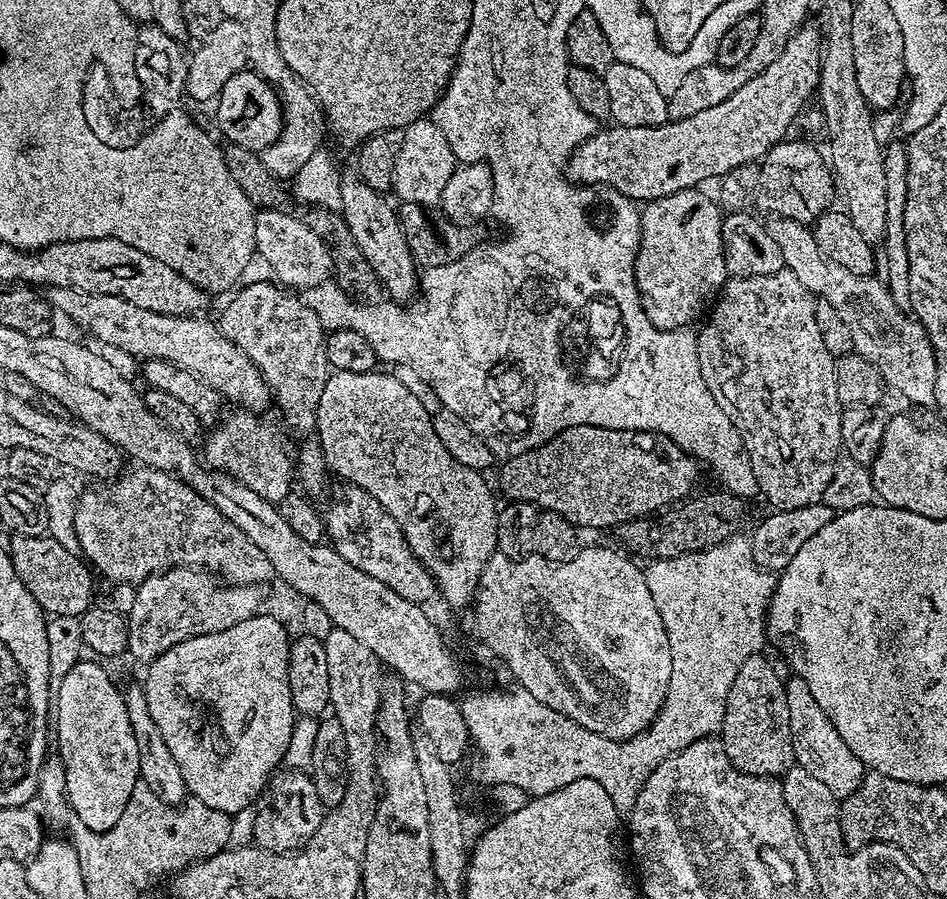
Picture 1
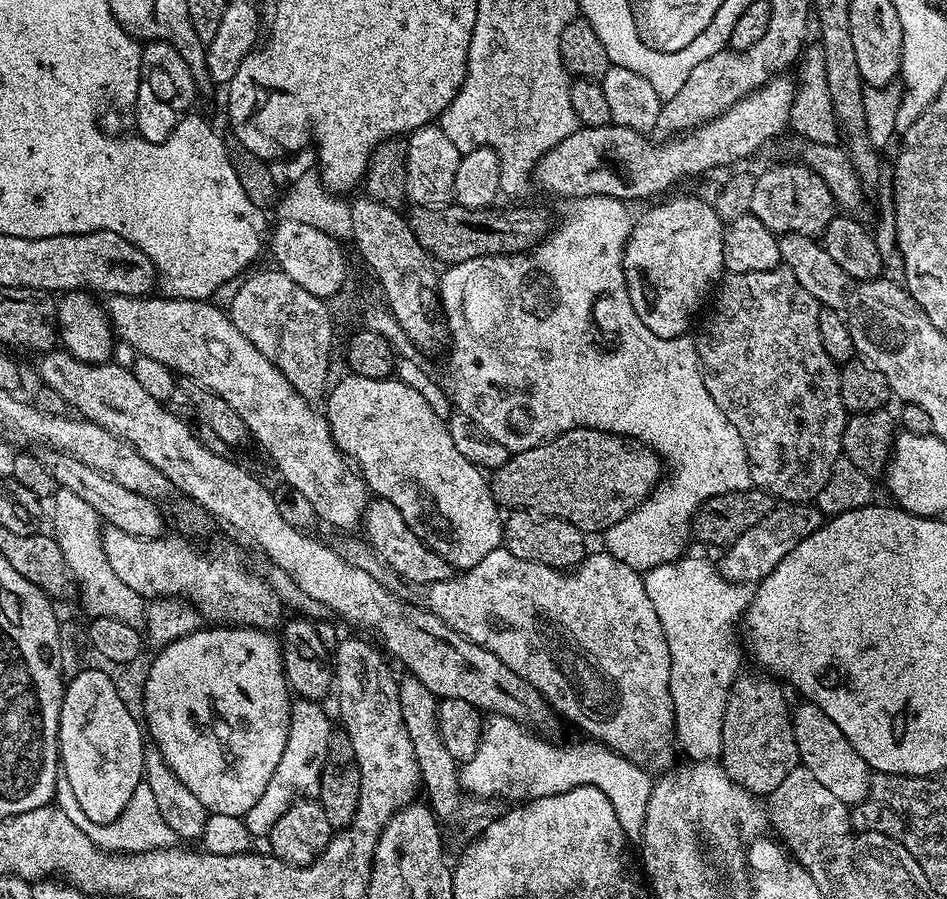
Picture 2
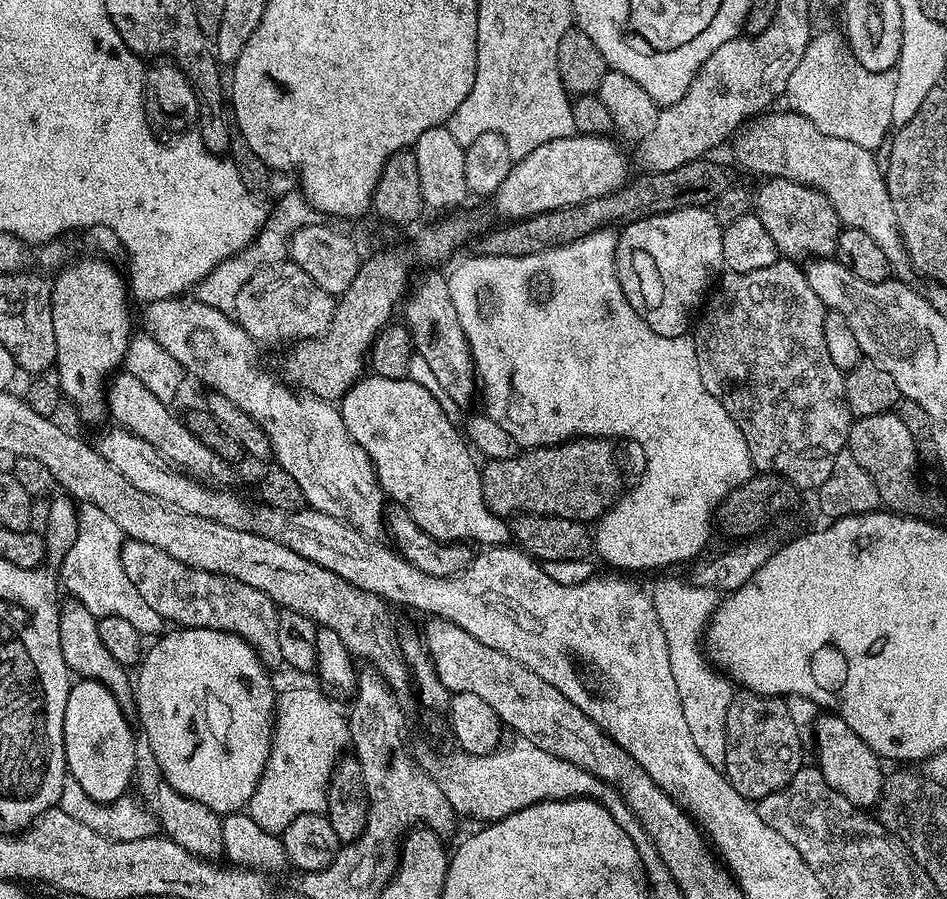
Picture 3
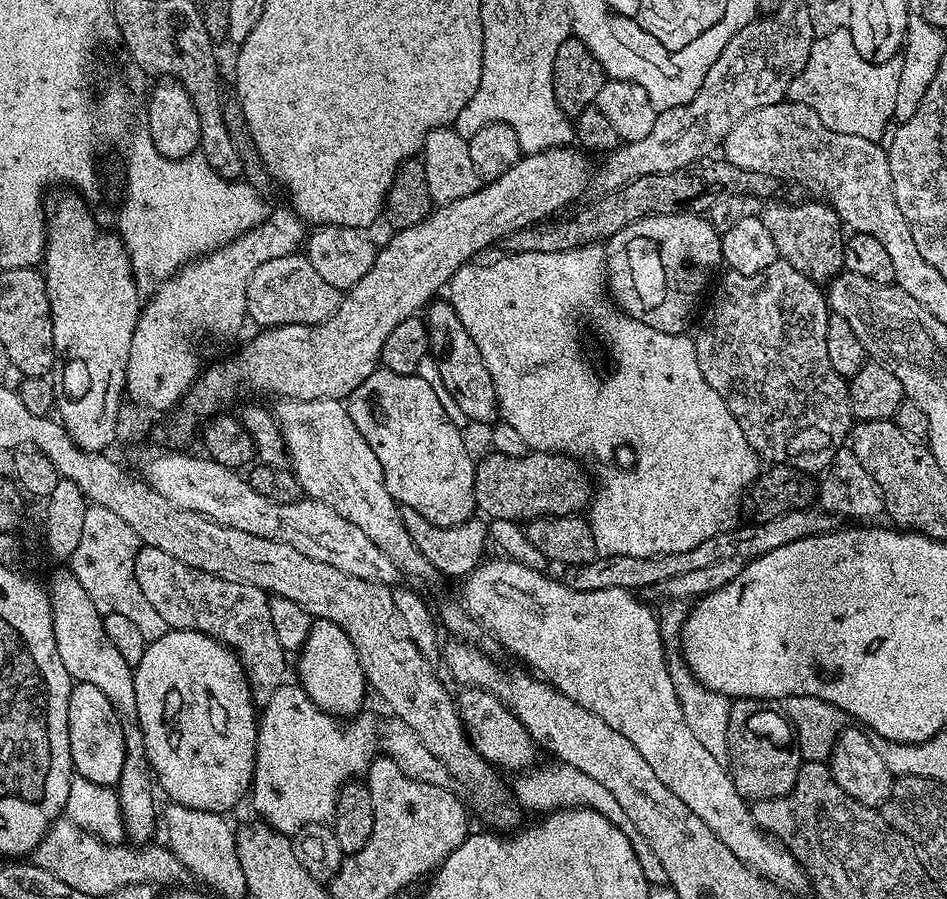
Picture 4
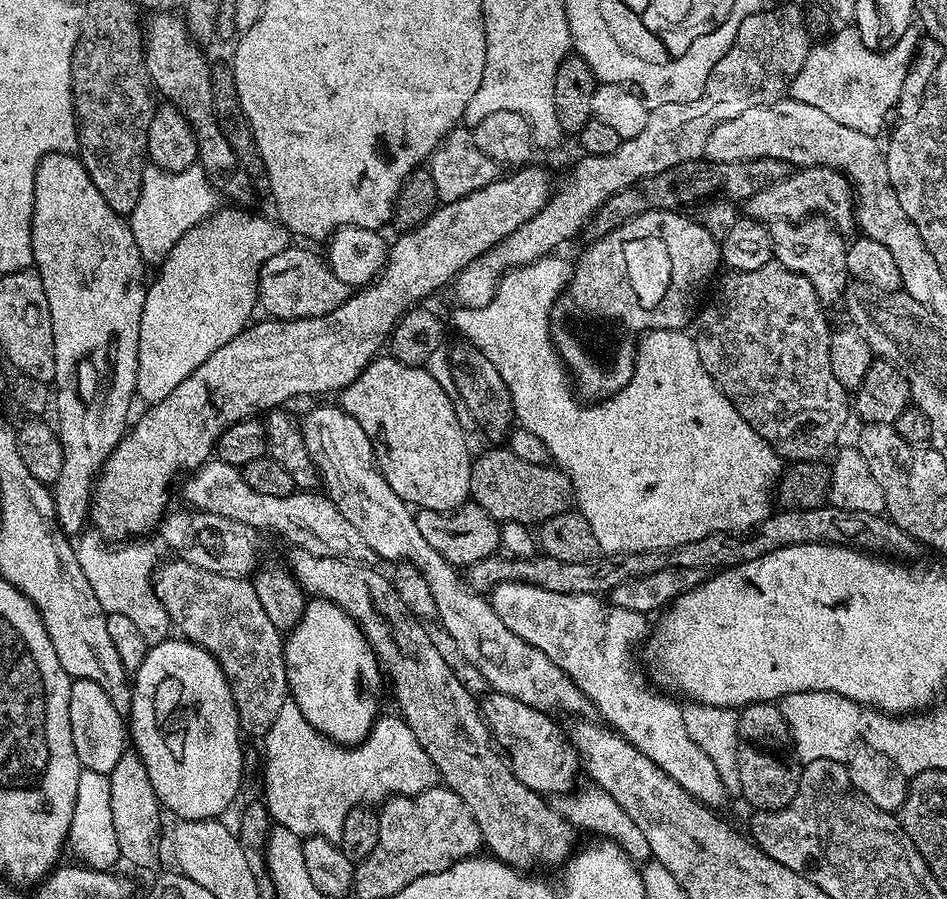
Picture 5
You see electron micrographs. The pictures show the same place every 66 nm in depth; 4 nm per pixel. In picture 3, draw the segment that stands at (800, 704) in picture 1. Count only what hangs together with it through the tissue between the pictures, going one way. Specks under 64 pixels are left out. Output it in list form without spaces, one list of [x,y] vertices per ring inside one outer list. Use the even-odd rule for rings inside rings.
[[[821,715],[814,732],[815,736],[816,752],[820,755],[818,767],[826,782],[830,782],[830,786],[838,789],[856,807],[871,809],[884,791],[886,772],[885,769],[880,769],[880,757],[870,750],[870,746],[866,746],[866,742],[862,742],[862,738],[858,738],[858,734],[854,734],[854,730],[846,726],[846,722],[840,716]]]

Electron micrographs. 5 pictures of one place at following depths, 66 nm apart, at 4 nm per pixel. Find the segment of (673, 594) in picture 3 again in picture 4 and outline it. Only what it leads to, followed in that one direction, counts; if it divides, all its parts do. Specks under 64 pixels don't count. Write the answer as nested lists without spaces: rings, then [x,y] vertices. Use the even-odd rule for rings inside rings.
[[[668,602],[665,605],[665,608],[659,609],[658,612],[660,633],[665,642],[664,655],[670,670],[670,682],[674,682],[674,690],[678,694],[682,714],[686,714],[686,726],[690,726],[690,730],[694,730],[698,742],[702,742],[702,746],[706,746],[706,750],[710,750],[710,754],[714,754],[714,758],[718,758],[720,764],[727,765],[728,731],[730,730],[732,700],[714,690],[710,690],[706,686],[702,686],[702,682],[698,682],[696,675],[688,669],[688,663],[684,661],[682,655],[681,645],[677,643],[680,638],[680,631],[684,628],[685,605],[680,602]]]

